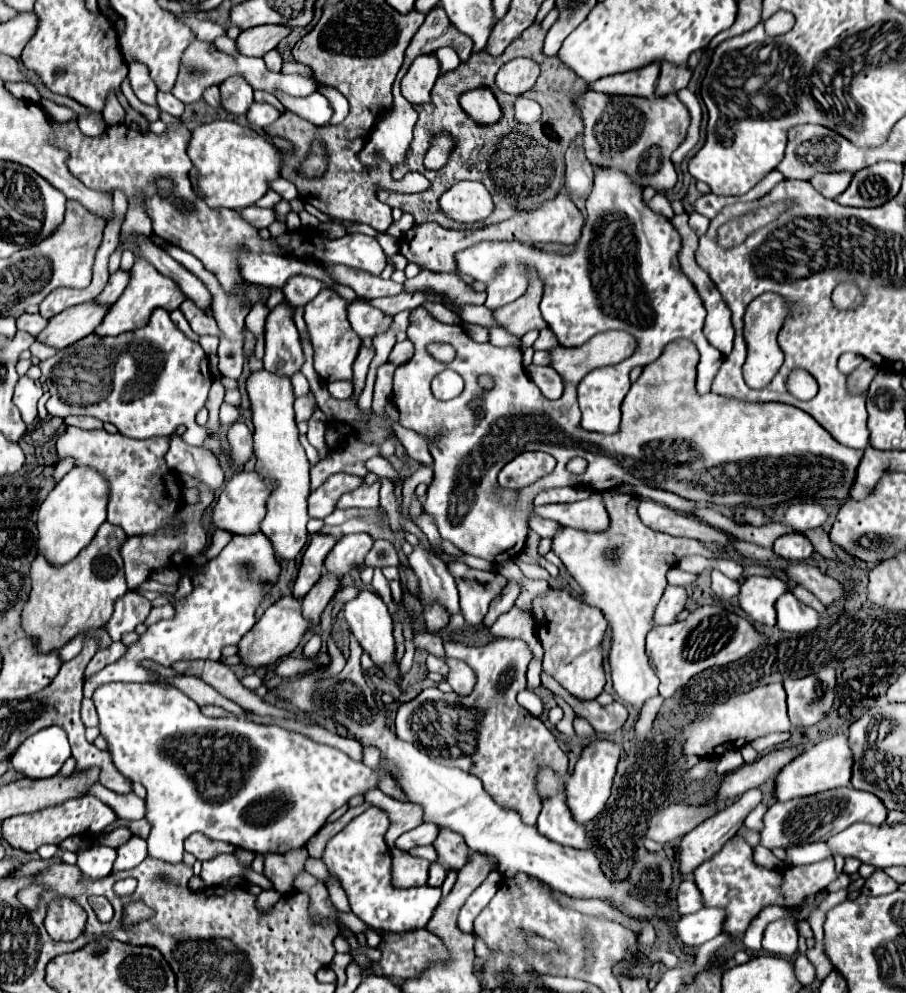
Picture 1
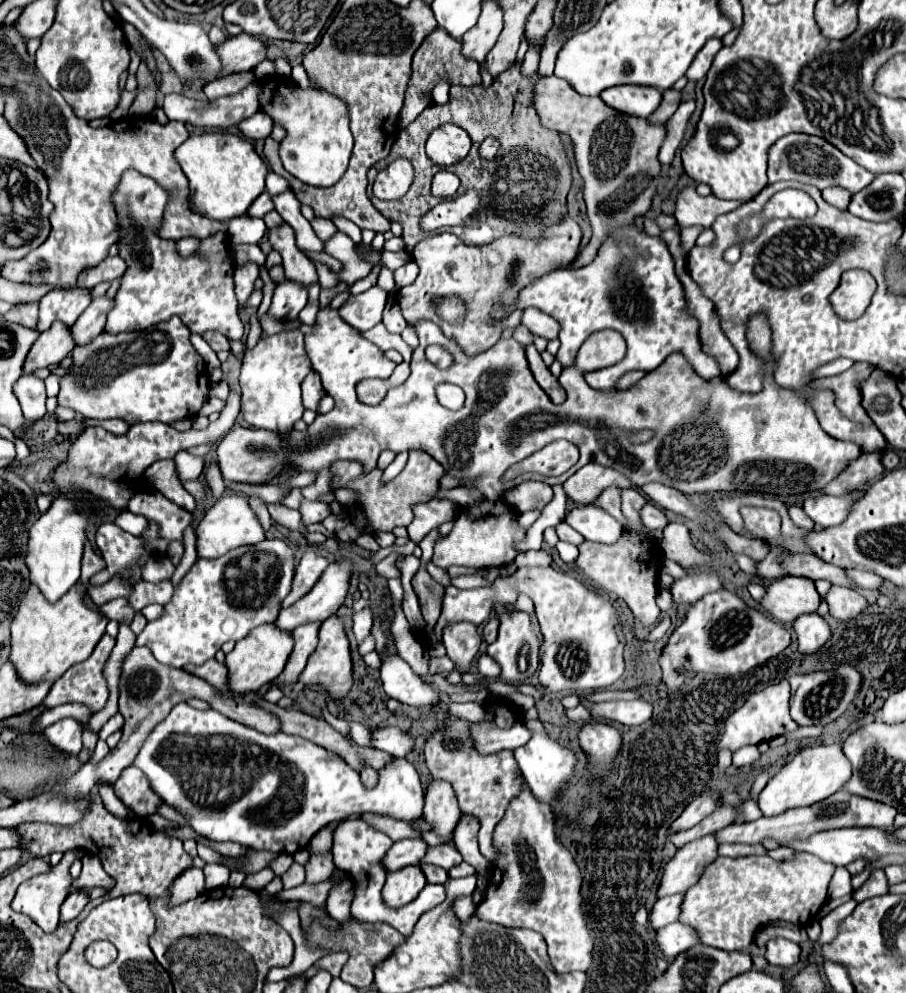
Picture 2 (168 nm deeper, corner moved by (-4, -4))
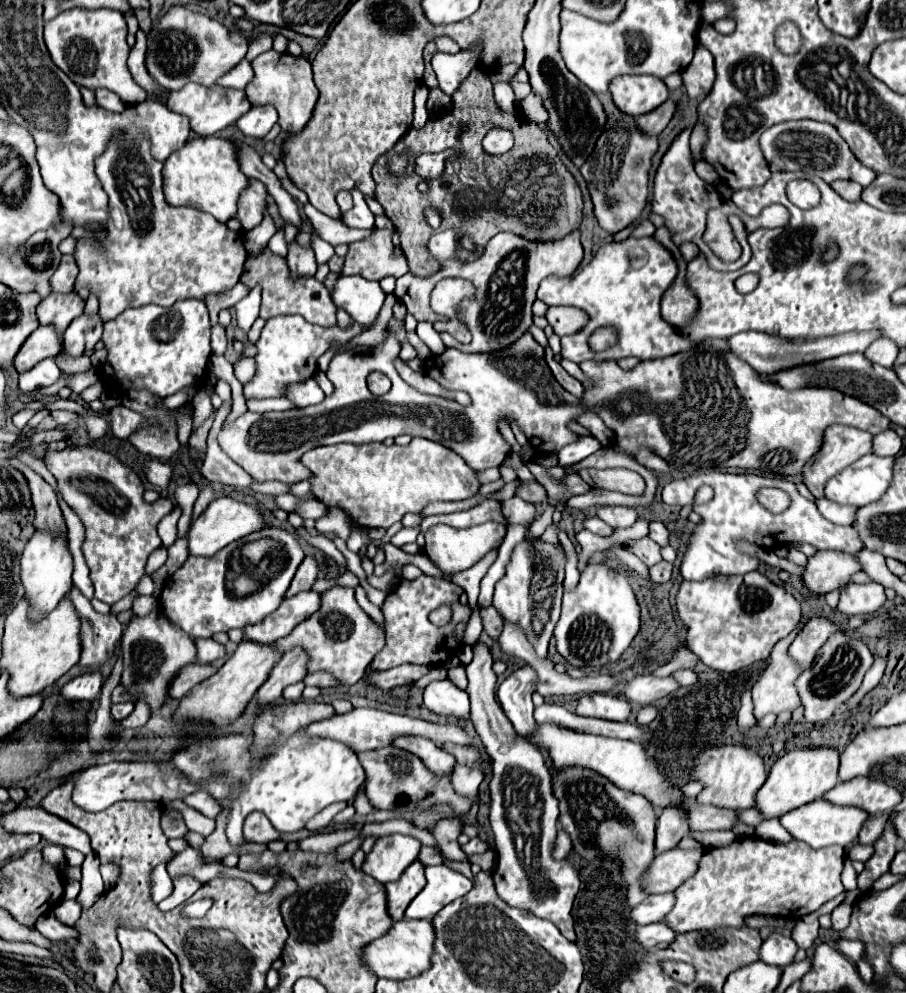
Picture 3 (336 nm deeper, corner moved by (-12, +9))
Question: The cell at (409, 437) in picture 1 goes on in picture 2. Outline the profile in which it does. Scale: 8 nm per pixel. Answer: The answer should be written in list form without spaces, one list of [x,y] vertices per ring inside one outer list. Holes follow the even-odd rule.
[[[410,451],[410,459],[406,467],[398,473],[398,477],[394,477],[394,485],[392,481],[382,483],[382,471],[372,469],[370,473],[364,473],[358,461],[336,461],[330,465],[330,473],[332,473],[334,491],[344,487],[356,493],[356,503],[360,505],[360,511],[364,511],[366,521],[372,529],[392,531],[398,525],[404,525],[404,527],[410,525],[410,521],[414,519],[414,513],[412,513],[414,505],[432,501],[436,497],[436,493],[440,491],[440,479],[444,477],[446,471],[428,453]]]

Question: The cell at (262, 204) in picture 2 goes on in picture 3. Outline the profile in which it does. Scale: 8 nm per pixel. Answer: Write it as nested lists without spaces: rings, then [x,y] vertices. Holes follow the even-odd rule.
[[[250,180],[248,190],[244,190],[244,196],[240,196],[240,208],[236,218],[240,220],[244,232],[252,230],[252,226],[256,226],[262,220],[262,210],[266,208],[266,188],[260,180]]]

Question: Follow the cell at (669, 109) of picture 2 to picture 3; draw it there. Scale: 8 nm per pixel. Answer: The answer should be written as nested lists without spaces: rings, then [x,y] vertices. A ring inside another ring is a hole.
[[[668,98],[656,110],[652,110],[648,114],[642,114],[636,120],[638,120],[640,128],[644,128],[644,132],[648,132],[648,134],[660,134],[666,128],[666,124],[670,122],[674,110],[676,110],[676,102],[672,98]]]

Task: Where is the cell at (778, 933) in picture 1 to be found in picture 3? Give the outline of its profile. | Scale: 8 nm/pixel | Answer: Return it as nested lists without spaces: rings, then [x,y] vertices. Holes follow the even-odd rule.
[[[772,932],[760,948],[760,960],[768,962],[772,966],[784,968],[784,966],[792,964],[796,952],[798,952],[798,946],[790,936],[784,936],[780,932]]]

